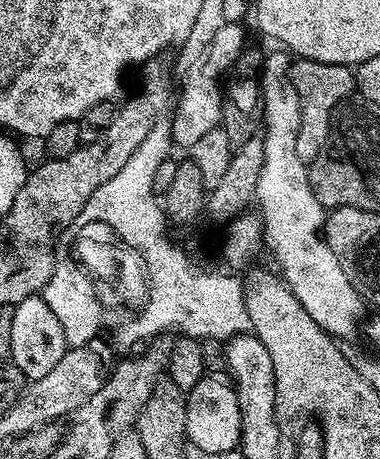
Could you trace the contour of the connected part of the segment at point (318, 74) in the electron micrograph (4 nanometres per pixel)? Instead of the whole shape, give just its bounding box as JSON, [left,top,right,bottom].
[291,58,356,165]

